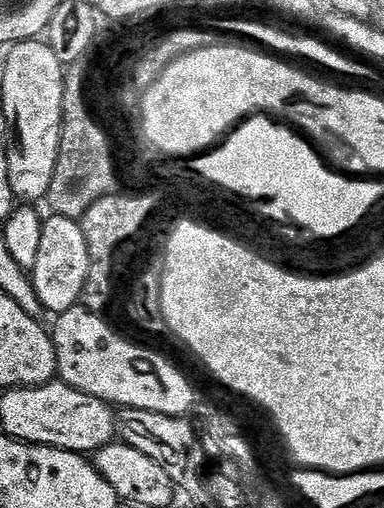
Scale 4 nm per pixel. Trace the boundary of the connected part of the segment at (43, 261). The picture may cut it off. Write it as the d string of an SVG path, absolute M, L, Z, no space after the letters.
M50 214L42 223L40 232L40 253L36 256L36 264L32 271L36 296L40 296L43 311L57 316L68 312L82 301L82 293L90 271L90 253L88 240L84 240L84 232L79 219Z

